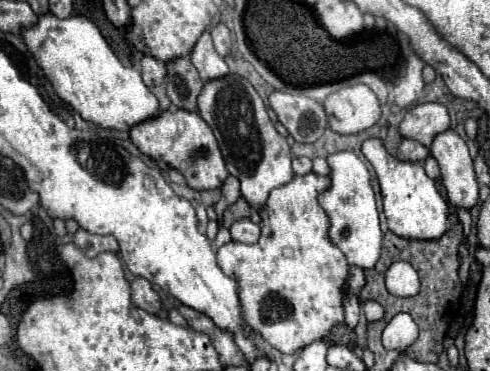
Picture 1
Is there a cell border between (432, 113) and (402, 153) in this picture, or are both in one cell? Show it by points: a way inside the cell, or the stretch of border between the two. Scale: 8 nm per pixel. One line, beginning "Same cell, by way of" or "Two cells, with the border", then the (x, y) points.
Two cells, with the border (404, 139), (414, 140), (419, 144), (423, 144), (423, 146), (430, 147)

